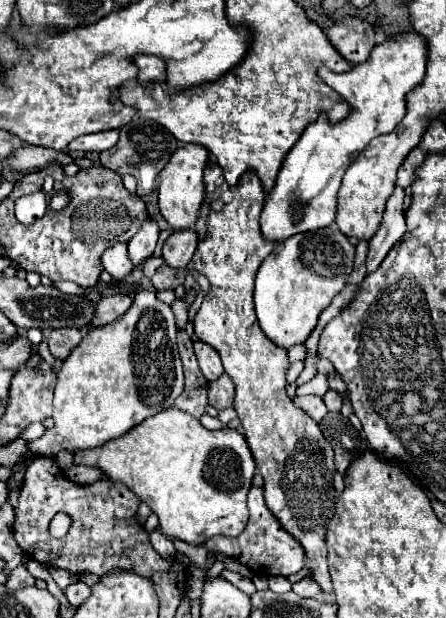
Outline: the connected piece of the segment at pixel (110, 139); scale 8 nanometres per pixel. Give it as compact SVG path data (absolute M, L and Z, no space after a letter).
M106 130L106 132L96 132L96 134L86 134L78 136L68 144L68 150L92 150L92 152L102 152L112 148L118 142L118 130Z

